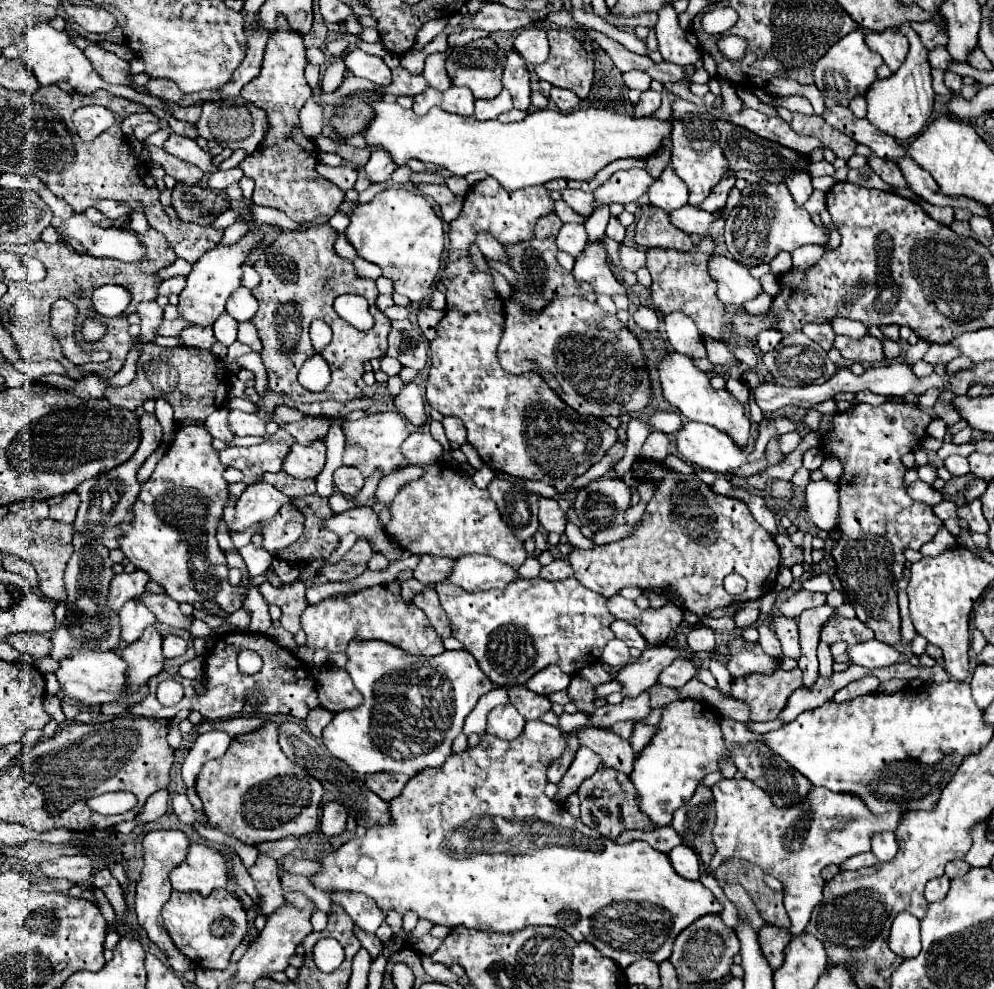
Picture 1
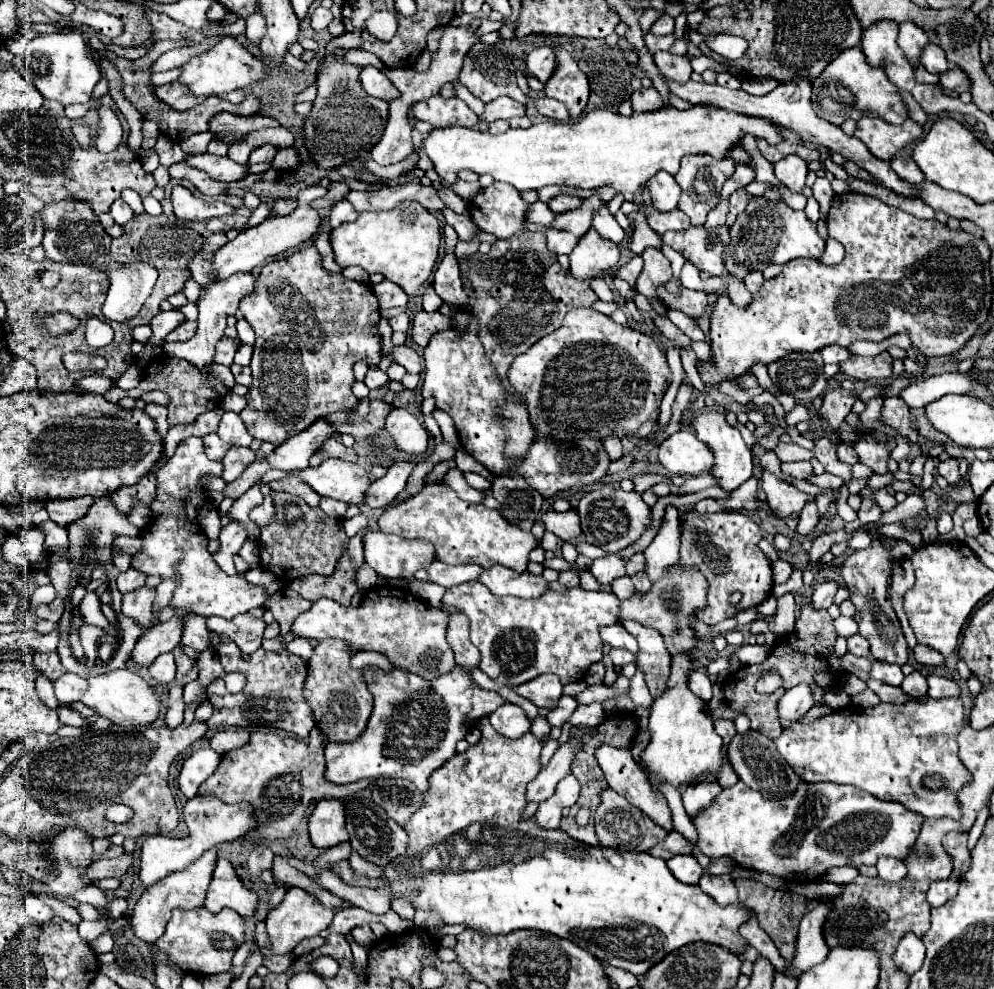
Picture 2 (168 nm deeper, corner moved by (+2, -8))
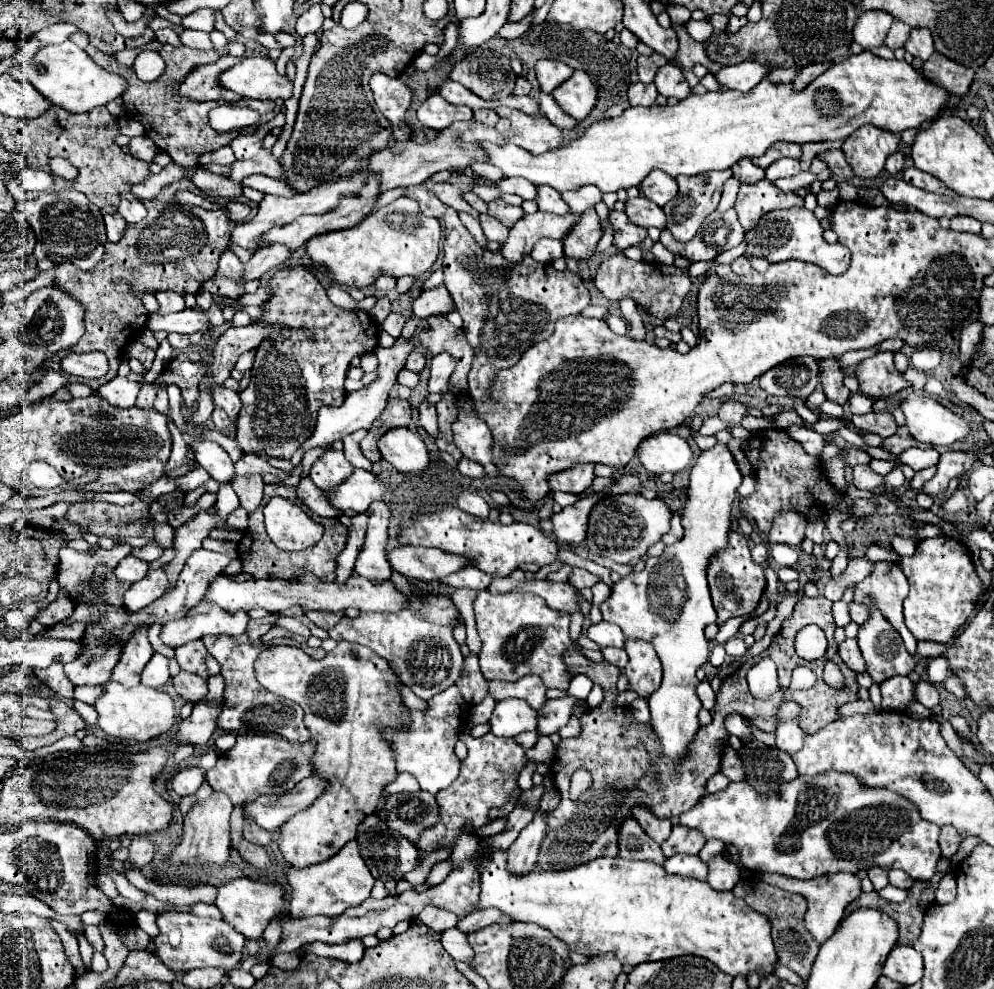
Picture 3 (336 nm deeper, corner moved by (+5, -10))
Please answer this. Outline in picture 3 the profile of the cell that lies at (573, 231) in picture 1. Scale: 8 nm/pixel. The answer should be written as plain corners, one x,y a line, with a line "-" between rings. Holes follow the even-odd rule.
539,239
537,247
533,247
533,259
541,263
549,263
563,255
563,241
559,239

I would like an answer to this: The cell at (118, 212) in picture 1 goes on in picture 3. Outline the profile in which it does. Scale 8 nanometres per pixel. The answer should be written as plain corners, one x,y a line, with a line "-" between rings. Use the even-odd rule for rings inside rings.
123,199
123,201
119,203
117,213
119,213
127,223
137,223
137,221
141,221
141,219
147,215
147,209
145,209
145,205
143,205
141,201
129,203
129,201

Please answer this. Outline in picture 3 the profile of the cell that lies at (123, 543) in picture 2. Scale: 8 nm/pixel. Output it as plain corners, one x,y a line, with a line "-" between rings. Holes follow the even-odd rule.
149,543
149,545
143,545
143,547
133,547
133,551
131,551
133,557
143,559
143,561
147,561
147,563
159,559
161,553
163,553
163,547
161,547
159,543

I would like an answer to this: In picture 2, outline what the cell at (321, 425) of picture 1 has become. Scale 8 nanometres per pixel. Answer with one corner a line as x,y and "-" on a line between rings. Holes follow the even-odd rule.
328,439
328,441
324,443
324,447
310,457
310,465
316,467
316,465
320,465
324,459
328,459
328,457
336,457
336,459
350,461
350,463
356,463
356,461
358,461
358,455
356,455
354,449
344,447
338,439

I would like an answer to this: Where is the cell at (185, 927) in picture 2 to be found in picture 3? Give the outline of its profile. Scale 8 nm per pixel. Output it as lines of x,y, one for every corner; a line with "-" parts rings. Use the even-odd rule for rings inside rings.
167,911
157,915
157,927
159,935
153,937
155,955
173,971
189,971
197,967
223,967
229,971
241,961
245,937
223,919

